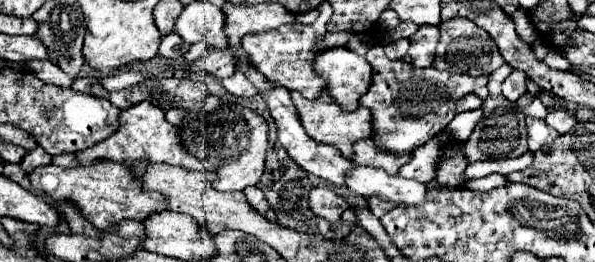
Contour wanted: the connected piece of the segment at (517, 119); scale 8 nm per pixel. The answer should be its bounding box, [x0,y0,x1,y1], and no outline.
[465,65,527,163]

